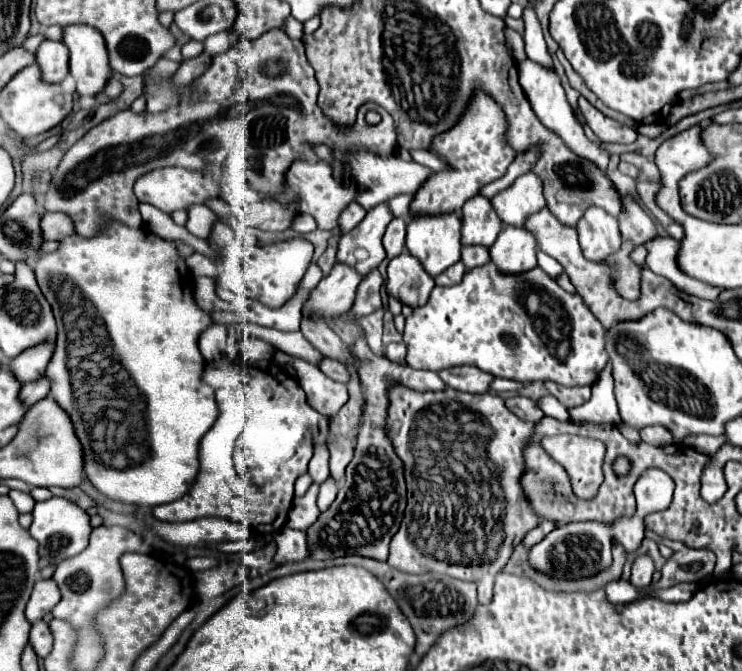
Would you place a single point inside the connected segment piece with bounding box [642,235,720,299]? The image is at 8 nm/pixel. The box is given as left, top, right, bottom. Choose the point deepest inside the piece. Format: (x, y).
(660, 258)

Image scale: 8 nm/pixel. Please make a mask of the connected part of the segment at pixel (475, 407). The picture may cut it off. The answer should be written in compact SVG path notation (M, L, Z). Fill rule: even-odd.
M394 385L388 395L390 407L386 433L390 435L394 449L406 467L408 507L402 519L402 527L390 543L390 555L386 563L398 571L420 573L420 569L432 567L432 557L458 557L456 565L466 565L466 569L478 569L476 557L496 557L494 563L482 561L480 569L486 569L486 573L476 577L478 603L490 603L496 571L506 565L512 549L520 541L524 547L532 547L534 543L540 543L550 533L550 529L556 527L548 521L538 523L538 517L530 511L518 487L518 477L522 475L522 447L528 441L534 425L518 419L500 397L490 393L472 395L456 389L446 389L442 393L420 393L402 385Z

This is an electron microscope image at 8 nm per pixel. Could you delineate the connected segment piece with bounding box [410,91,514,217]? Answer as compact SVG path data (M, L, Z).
M478 91L478 95L474 95L474 99L470 101L470 107L466 109L462 121L450 131L438 135L438 139L434 139L432 151L442 155L452 165L452 169L434 173L418 189L418 193L410 203L410 217L444 215L458 211L468 199L472 199L478 193L482 185L502 177L508 165L514 161L514 151L506 143L504 133L506 133L506 117L502 115L502 111L498 111L498 105L488 95L482 95L482 91Z

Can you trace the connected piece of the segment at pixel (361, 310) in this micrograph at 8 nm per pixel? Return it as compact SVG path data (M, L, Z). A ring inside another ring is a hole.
M372 269L372 271L362 279L362 283L360 283L358 289L356 289L354 305L352 305L352 309L350 309L354 317L370 315L370 313L374 313L376 309L382 307L382 299L380 299L382 283L384 283L384 277L382 277L380 269Z

